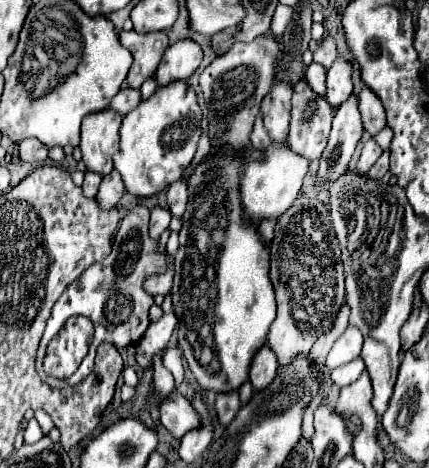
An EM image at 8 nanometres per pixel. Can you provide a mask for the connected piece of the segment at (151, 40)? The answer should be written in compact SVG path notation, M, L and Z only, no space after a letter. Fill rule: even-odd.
M120 30L118 36L122 46L126 46L134 56L126 80L130 88L140 88L146 78L154 76L158 62L162 60L162 54L166 50L166 32L138 34L136 30Z

